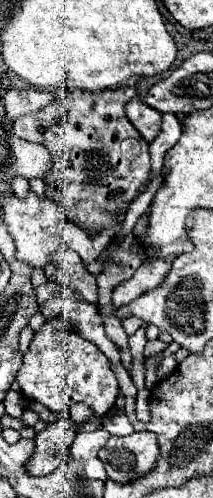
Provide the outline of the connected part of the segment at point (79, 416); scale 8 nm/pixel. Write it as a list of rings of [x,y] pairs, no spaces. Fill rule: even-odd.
[[[75,404],[71,408],[71,420],[63,418],[49,424],[35,436],[35,454],[27,462],[27,470],[35,476],[45,476],[65,464],[77,430],[81,424],[93,420],[95,414],[85,404]]]

